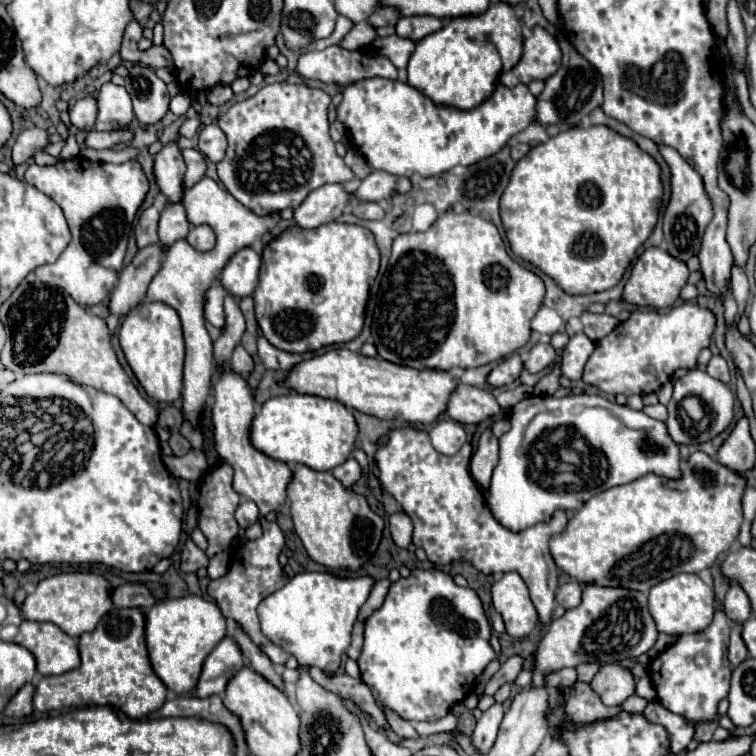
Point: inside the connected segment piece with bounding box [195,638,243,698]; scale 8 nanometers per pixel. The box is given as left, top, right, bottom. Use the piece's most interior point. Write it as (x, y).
(225, 660)

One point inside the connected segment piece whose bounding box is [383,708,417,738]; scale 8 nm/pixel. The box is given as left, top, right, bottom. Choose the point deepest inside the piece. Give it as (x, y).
(402, 728)

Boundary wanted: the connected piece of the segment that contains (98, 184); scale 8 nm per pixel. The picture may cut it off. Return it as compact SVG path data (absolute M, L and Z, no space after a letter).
M75 156L71 160L59 160L53 166L31 164L25 172L25 182L61 206L71 230L71 242L57 262L39 266L35 276L49 286L61 286L81 306L103 302L117 284L131 224L149 192L149 180L141 164L137 160L123 164L91 162L83 156Z

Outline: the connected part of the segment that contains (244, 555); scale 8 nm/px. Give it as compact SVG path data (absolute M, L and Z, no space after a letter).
M261 518L261 528L263 528L261 538L249 540L247 544L243 544L237 550L229 572L225 576L217 578L217 580L211 580L207 592L217 602L217 606L221 608L221 612L223 612L225 618L233 618L233 620L239 620L239 624L243 624L243 630L271 658L271 662L285 664L287 658L289 658L289 654L283 652L283 648L275 646L271 640L267 640L263 636L263 632L259 628L259 616L257 616L259 602L263 598L267 598L269 594L277 592L279 588L283 588L289 582L289 578L283 574L283 568L277 562L279 552L281 552L283 544L285 544L285 536L283 536L283 532L279 530L279 526L275 522L269 522L265 518Z

